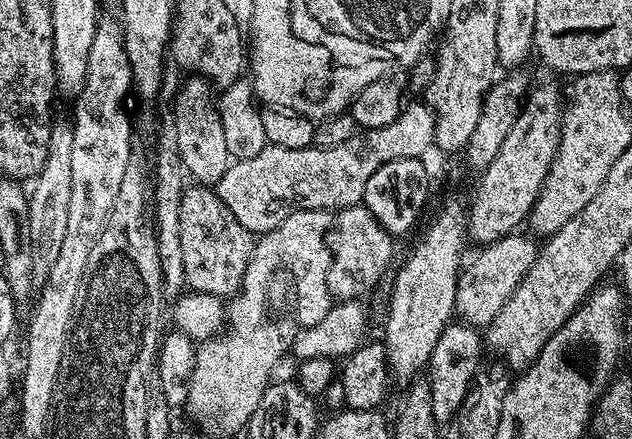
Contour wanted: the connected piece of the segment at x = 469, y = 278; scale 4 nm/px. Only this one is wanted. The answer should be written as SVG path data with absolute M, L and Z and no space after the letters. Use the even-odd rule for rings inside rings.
M512 234L494 240L492 244L480 247L479 253L460 271L455 299L455 316L464 324L486 326L497 318L501 306L509 302L513 290L525 278L525 274L533 266L537 255L537 244L530 235Z

